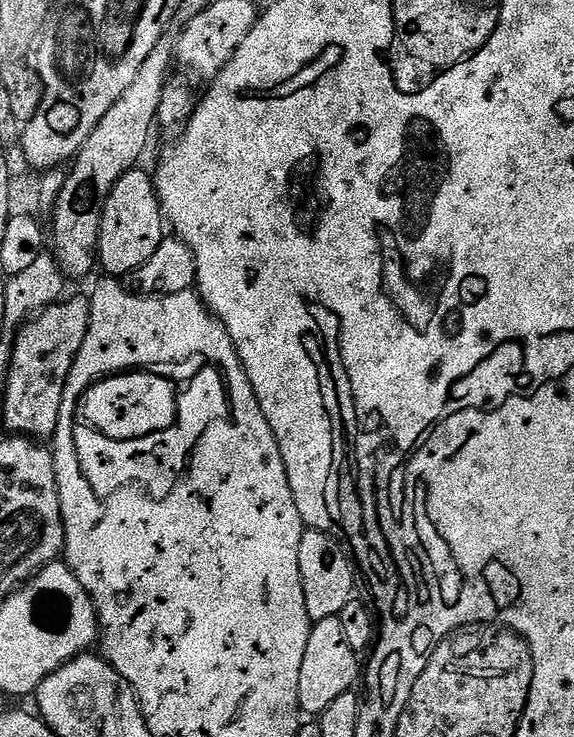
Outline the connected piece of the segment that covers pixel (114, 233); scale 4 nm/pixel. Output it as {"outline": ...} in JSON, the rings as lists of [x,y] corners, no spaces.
{"outline":[[[135,166],[118,178],[101,214],[98,264],[112,278],[123,278],[138,270],[166,238],[166,221],[160,210],[160,199],[156,197],[156,185],[153,177],[149,173],[147,176],[141,168]]]}

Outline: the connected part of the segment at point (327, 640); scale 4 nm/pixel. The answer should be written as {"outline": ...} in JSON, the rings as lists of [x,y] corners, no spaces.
{"outline":[[[331,616],[325,620],[317,620],[310,630],[310,642],[306,642],[306,654],[302,658],[302,670],[298,674],[298,702],[301,713],[319,718],[330,706],[330,702],[336,701],[342,694],[353,691],[357,686],[356,679],[362,676],[362,660],[354,650],[350,650],[350,642],[346,642],[346,633],[342,630],[342,622],[339,616]]]}

